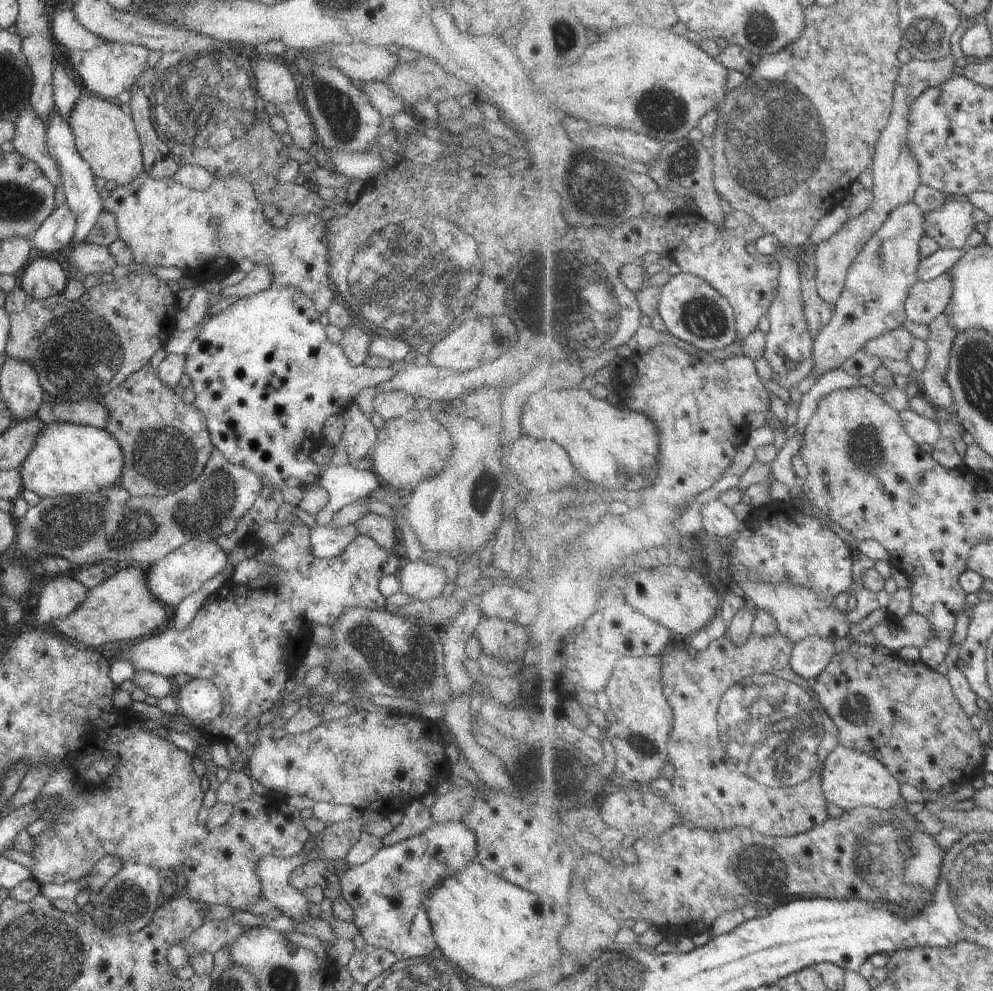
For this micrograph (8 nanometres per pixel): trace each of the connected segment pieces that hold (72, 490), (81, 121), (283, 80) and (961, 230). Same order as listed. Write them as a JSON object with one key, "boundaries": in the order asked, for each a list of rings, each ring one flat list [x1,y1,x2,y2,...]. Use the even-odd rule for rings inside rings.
{"boundaries":[[[53,422,44,425,33,447,21,462,19,473,23,489,28,488,40,497,95,493,120,483,123,452,113,434,93,426]],[[82,92,68,121,79,155,90,164,96,177,126,185,145,174,141,140,134,119,125,114,115,101,92,93,87,96]],[[260,55,254,61,254,81,259,95,276,106,297,100,298,84,283,60]],[[951,195,941,207,927,214,927,235,935,238,942,249,970,247,969,238,976,230,976,207,969,196]]]}

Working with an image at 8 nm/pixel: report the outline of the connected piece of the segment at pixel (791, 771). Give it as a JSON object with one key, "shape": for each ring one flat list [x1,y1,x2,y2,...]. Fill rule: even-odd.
{"shape":[[782,630,777,635,774,635,773,637,763,637,763,636,753,636,748,640,748,642,745,642,743,645,739,645,738,643,734,642,734,639,728,635,724,634,723,637,720,637,719,639,712,639,710,642,709,647,706,650,703,650,700,652,700,654,694,658,690,652,687,650,686,640,676,637,673,640,672,645,668,649,668,652,664,654,663,656,663,673,662,673,662,684,665,688,665,693,667,698,670,701,670,704,673,706,674,712,675,712,675,729,673,732,673,736,671,737,671,741,669,742,669,751,671,754,671,764,672,764,672,784,673,784,673,792,670,795,665,794,665,797,673,804,676,805,679,808,679,811,681,812,681,815,683,816,683,819,686,823,696,823,698,826,701,826,702,828,707,828,710,830,732,830,738,827,748,827,752,830,757,830,758,832,761,832,762,834,765,834,767,837,793,837,797,834,802,834,805,832,808,832,809,830,815,829,817,826,825,825,830,819,830,812,828,811,828,805,829,805,829,799,826,798,825,795,825,788,822,786,822,775,817,774,814,772,814,770,820,770,820,748,822,748,822,742,824,742,824,736,826,736,826,730,824,730,824,722,822,722,822,714,820,714,820,710,818,710,818,706,806,706,806,702,812,702,810,700,810,694,804,690,804,688,800,688,800,686,812,686,812,682,809,681,807,678,804,678,801,674,798,674,797,670,794,670,793,667,793,652,795,649,795,642,786,634,782,633],[762,690,766,692,766,698,798,698,798,702,800,704,770,704,768,700,764,700,760,694,762,694]]}

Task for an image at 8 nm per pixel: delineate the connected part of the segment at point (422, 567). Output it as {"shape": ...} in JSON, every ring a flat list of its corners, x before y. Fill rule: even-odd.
{"shape":[[411,561,397,574,399,591,410,595,415,601,431,600,442,595,448,587,447,575,441,564,428,561]]}

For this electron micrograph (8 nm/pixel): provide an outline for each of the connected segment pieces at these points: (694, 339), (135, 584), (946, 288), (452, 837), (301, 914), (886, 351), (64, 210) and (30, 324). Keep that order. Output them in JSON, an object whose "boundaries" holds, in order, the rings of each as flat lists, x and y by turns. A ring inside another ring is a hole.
{"boundaries":[[[682,272,672,276,662,287,658,311,672,335,706,352,724,350,739,340,737,316,731,302,698,275]],[[137,564,122,565,110,578,87,590,87,597,65,617,50,623,58,635,77,640,88,648,102,650,108,642,136,640,170,625,172,613,147,589,146,567]],[[950,271,936,280,918,283,906,301,907,316,930,327,937,318,948,312,954,291,953,274]],[[442,821,433,824,422,834,404,839,392,846,383,846,368,862,350,865,341,876,341,895,354,912,354,924,368,945,389,950,398,961,430,955,437,944,433,928,421,903,421,898,442,879,461,871,477,858,477,838,473,830,460,821]],[[298,855,293,857,265,856,255,866,255,873,261,881,261,896,273,903,280,912,289,918,303,919,308,914,309,902,303,894,290,886,290,873,305,860]],[[904,327,887,332,868,342,863,348,871,357,891,358,897,361,908,361,909,352,916,338]],[[66,202,56,207,34,233,31,238,32,246,39,250,39,254,46,256,52,252,60,252,73,240,76,217]],[[133,271,120,278,107,278,106,281,101,282,90,289,86,289,86,292,75,301,68,300,62,294,54,295,42,300,35,299,29,294,26,294,22,287,16,287,6,294,5,302,2,306,7,312,11,322,9,337,4,353,8,357,29,362,36,369,40,384,43,386,44,390,46,390,48,398,58,401,67,400,70,402,100,401,108,391,120,386,120,384,122,384,122,382,124,382,133,372,140,370,145,364,148,364,154,354,156,354,158,350,164,348,167,339,177,328,176,313,179,312,180,305,176,294,172,292,168,283,169,281,160,279,153,273,148,273,147,271]]]}

